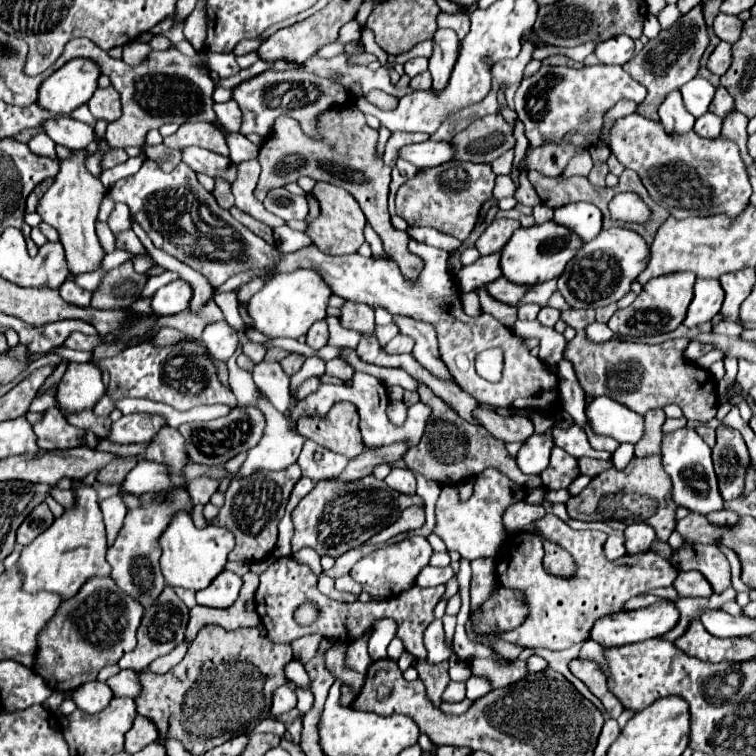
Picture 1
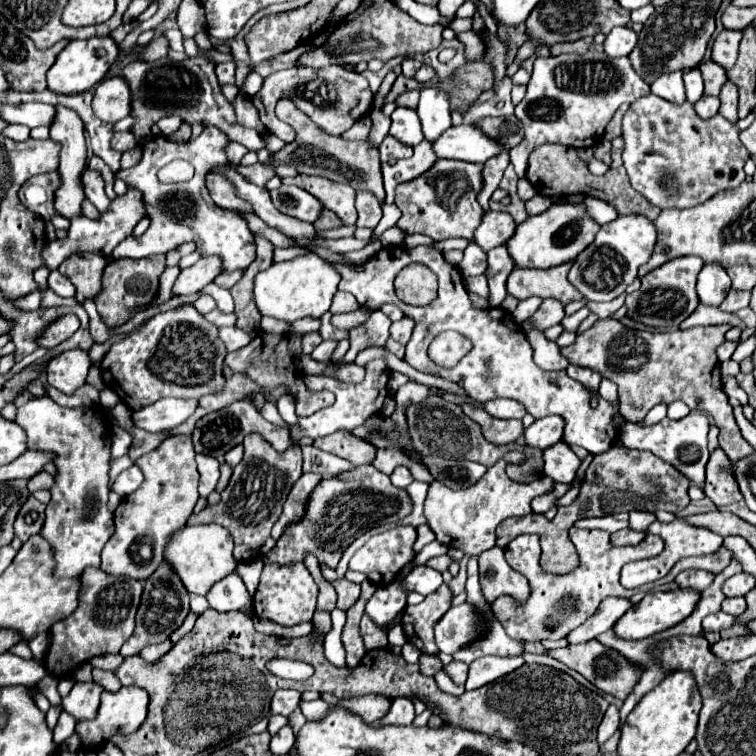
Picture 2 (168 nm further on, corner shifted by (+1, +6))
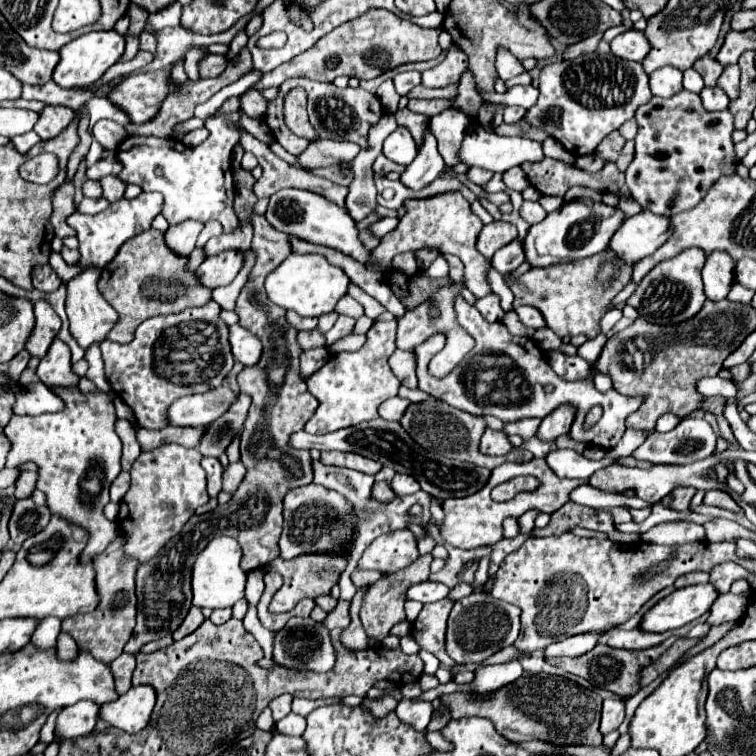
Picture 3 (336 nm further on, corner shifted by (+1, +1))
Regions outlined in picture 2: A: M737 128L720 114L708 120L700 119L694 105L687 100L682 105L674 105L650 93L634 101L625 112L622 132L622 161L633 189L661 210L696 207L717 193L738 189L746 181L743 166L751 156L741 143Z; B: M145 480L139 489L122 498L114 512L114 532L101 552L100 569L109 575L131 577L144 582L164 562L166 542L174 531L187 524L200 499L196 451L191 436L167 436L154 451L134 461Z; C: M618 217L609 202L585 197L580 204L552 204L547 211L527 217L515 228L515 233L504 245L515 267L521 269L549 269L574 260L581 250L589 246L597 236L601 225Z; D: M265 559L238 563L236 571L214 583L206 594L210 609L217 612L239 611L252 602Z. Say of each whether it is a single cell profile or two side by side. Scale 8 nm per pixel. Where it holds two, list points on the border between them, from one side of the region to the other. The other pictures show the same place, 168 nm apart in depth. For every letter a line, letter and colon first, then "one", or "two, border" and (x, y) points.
A: one
B: one
C: two, border (581, 204), (588, 216), (600, 225)
D: two, border (234, 572), (242, 579), (244, 587), (251, 598)

